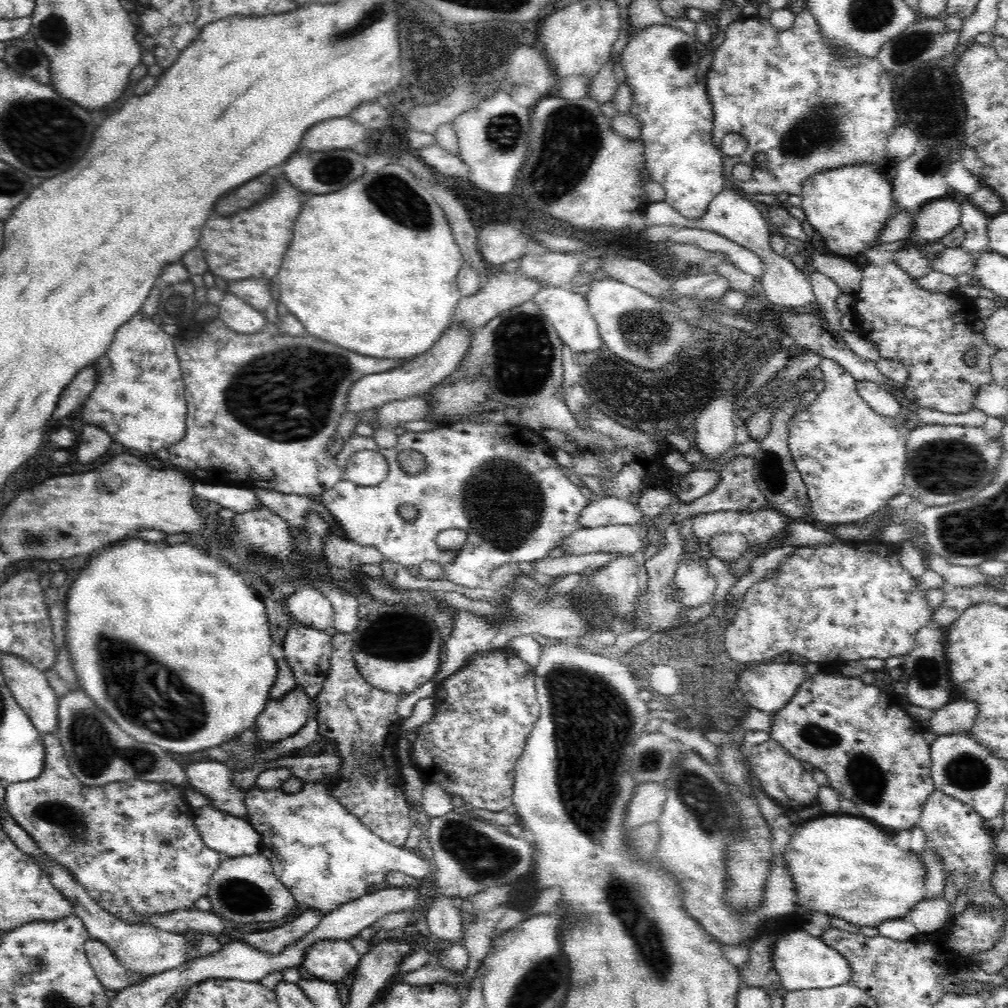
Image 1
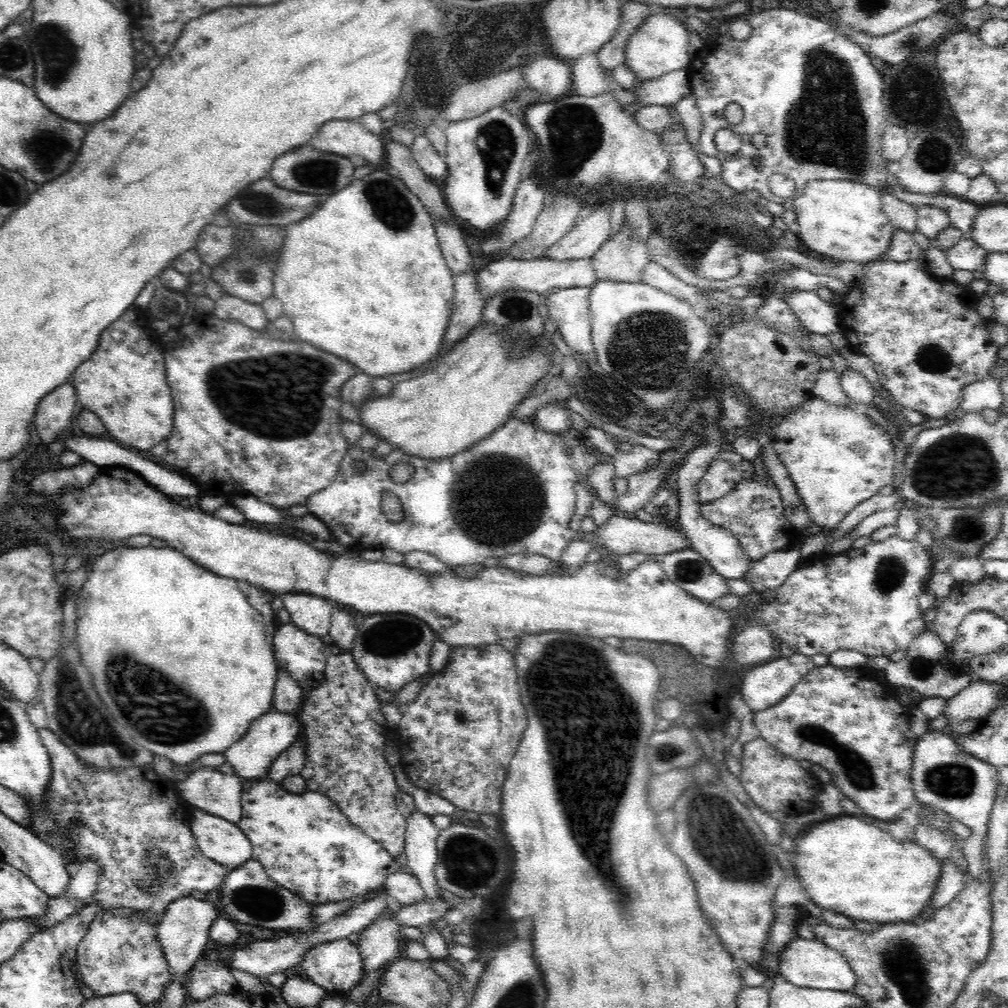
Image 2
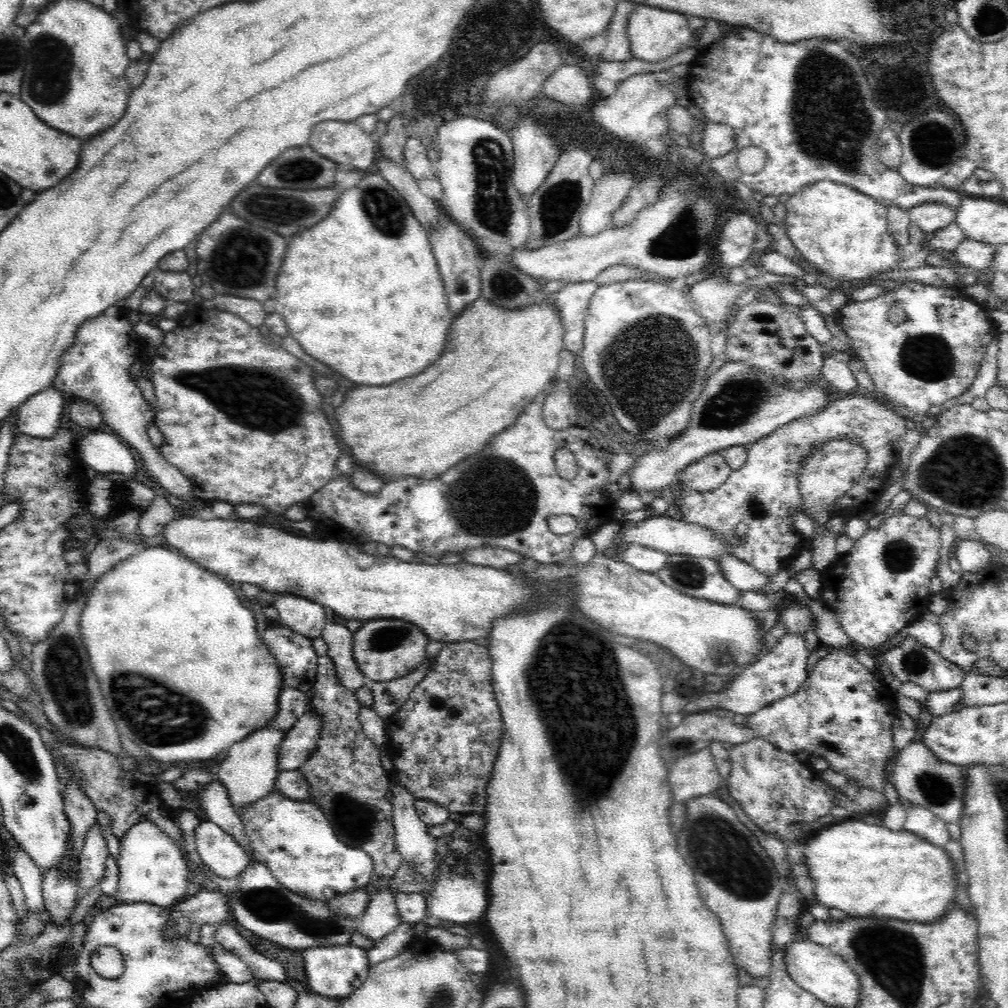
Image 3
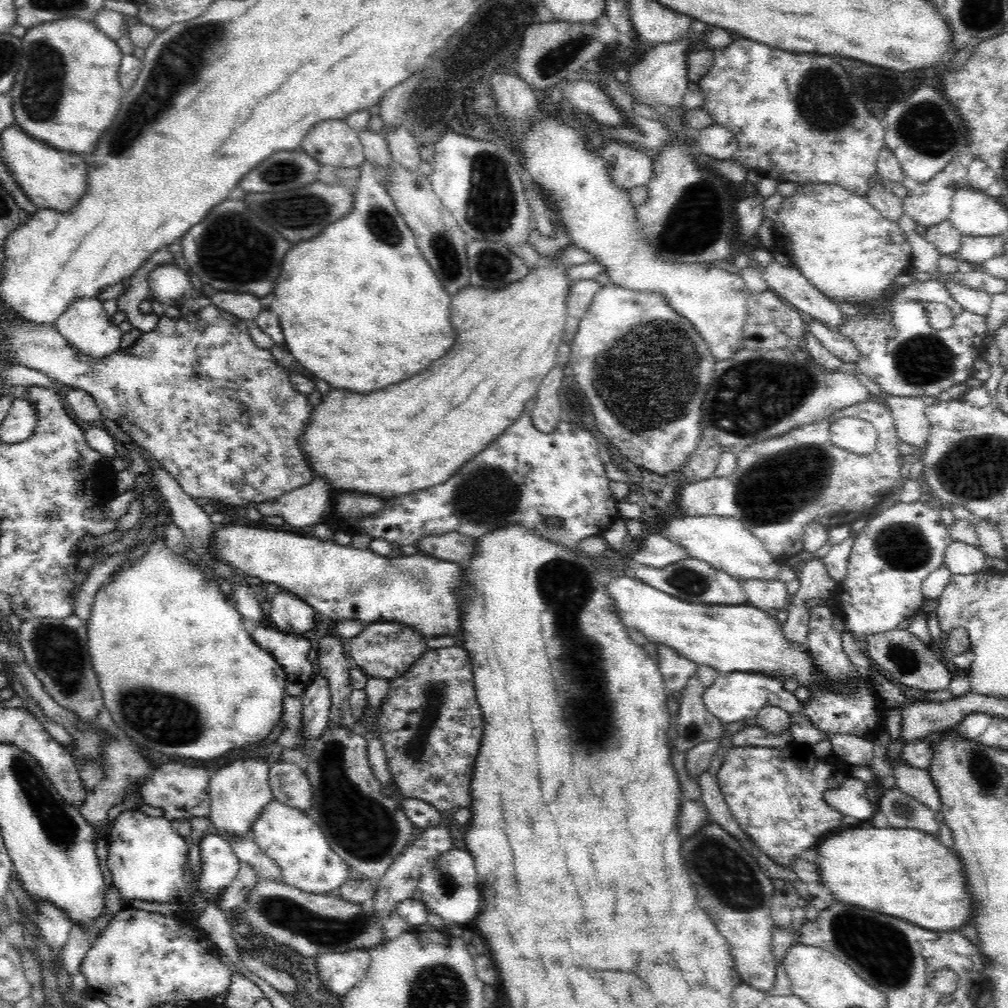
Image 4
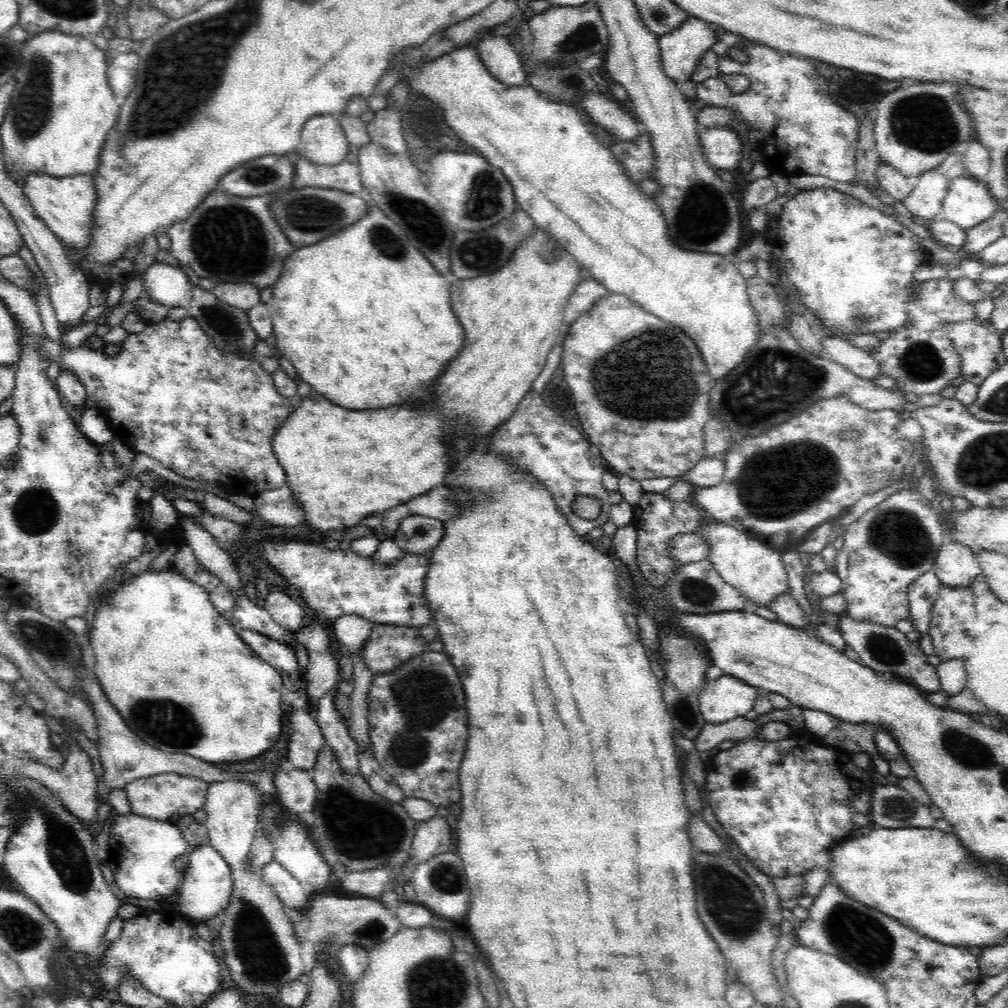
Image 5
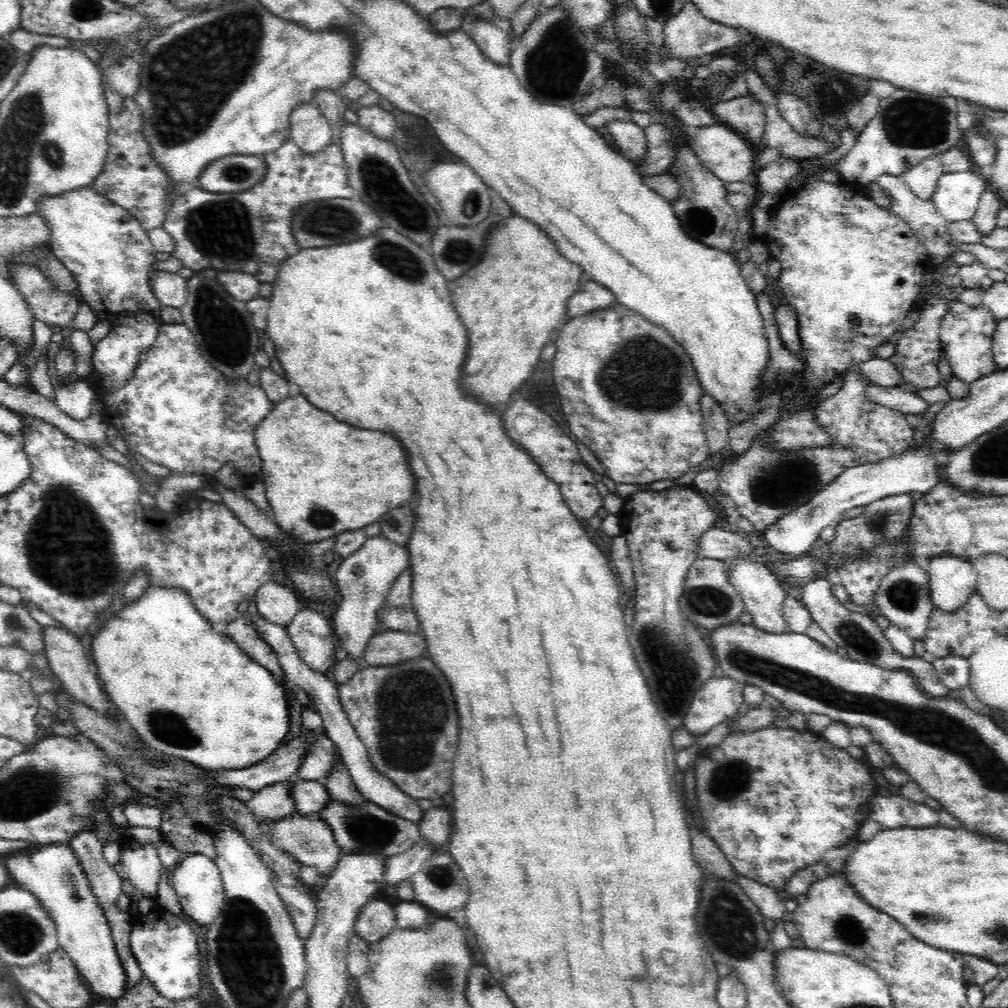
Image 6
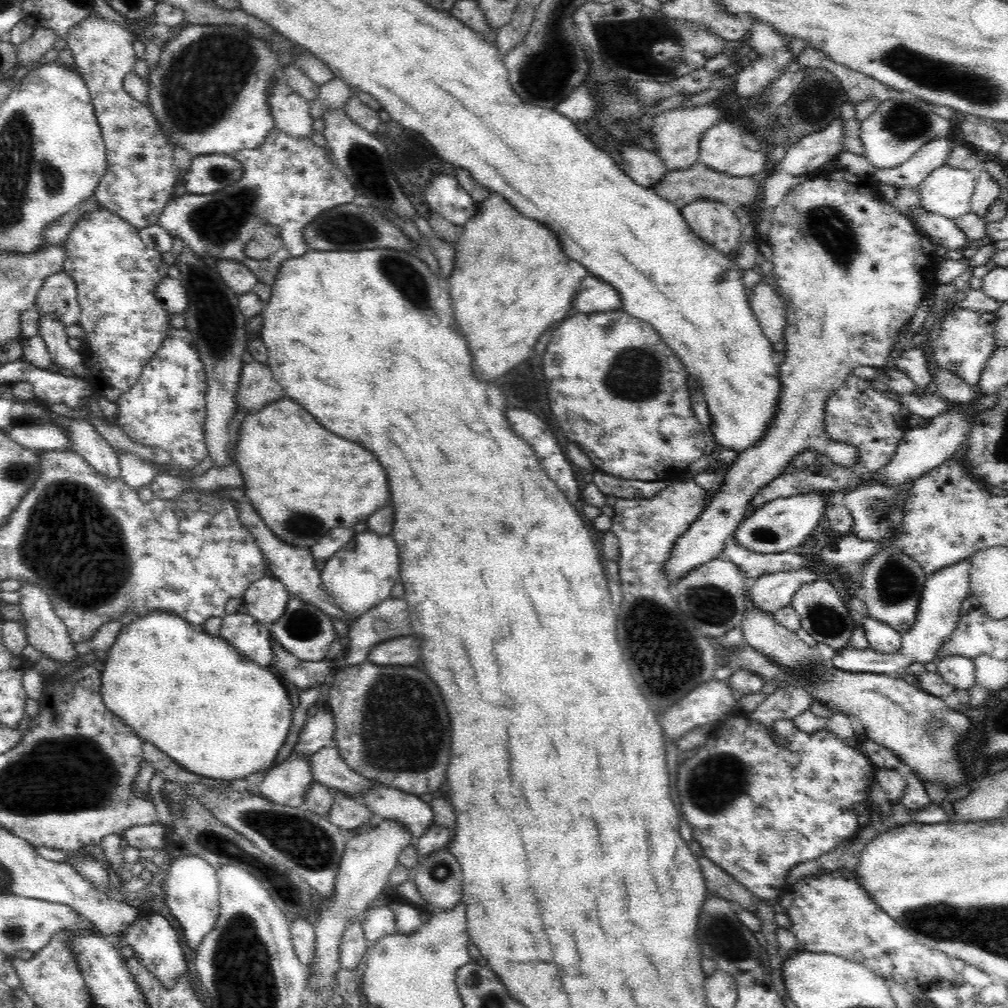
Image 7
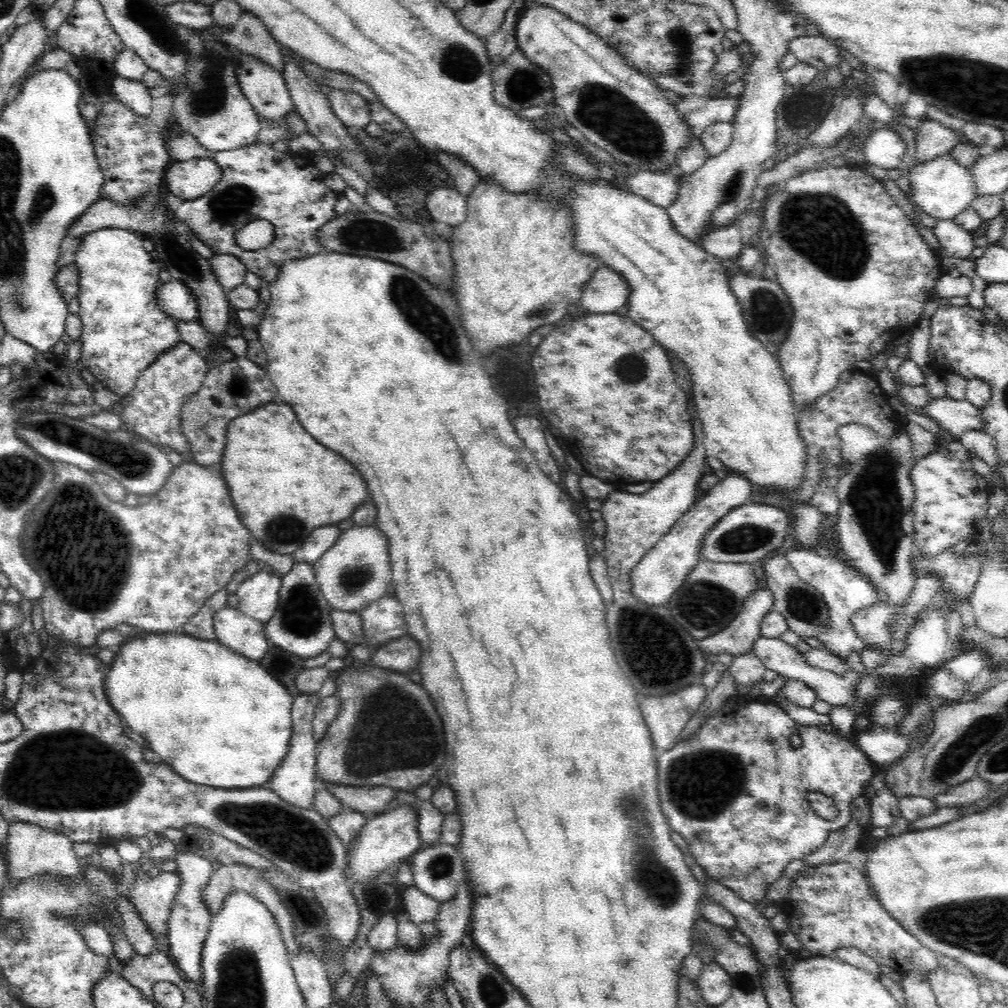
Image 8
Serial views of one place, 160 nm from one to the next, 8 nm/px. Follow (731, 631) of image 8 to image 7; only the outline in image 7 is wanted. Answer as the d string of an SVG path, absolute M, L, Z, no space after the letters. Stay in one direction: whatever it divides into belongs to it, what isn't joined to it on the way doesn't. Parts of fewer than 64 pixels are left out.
M800 568L792 572L772 572L755 580L751 590L752 603L759 610L776 614L779 608L790 605L799 588L821 579L821 574Z

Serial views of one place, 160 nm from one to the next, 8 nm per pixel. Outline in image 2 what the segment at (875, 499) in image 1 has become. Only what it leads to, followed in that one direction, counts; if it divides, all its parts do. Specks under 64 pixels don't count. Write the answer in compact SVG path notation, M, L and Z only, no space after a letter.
M812 395L809 398L805 398L805 401L801 404L800 408L797 408L794 412L789 413L786 417L782 418L780 424L774 426L773 432L774 436L772 436L772 440L770 441L772 441L774 451L778 453L778 457L782 459L788 474L792 477L792 481L794 481L794 485L796 485L796 490L802 499L806 512L810 515L810 518L816 525L822 527L822 530L835 529L836 526L848 516L848 512L850 512L854 506L858 506L860 502L864 502L864 500L868 500L868 498L877 499L878 495L876 495L876 492L878 492L882 486L890 486L890 484L892 484L892 480L894 480L894 470L899 468L896 463L894 442L892 441L890 434L888 434L884 428L876 425L876 422L874 422L865 410L860 407L858 409L850 409L850 407L846 407L846 405L838 406L834 403L830 403L830 401L817 397L816 395Z

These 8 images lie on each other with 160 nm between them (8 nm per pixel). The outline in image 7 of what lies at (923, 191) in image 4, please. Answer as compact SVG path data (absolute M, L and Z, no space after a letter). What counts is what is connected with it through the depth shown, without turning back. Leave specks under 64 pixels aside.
M937 139L925 145L916 155L896 168L878 169L874 177L877 181L890 184L898 189L919 190L924 178L936 168L946 165L955 143L952 139Z

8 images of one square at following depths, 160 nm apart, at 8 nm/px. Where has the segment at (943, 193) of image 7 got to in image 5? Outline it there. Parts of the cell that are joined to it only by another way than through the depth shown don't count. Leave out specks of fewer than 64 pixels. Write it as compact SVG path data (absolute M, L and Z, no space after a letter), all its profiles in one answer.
M960 176L950 179L940 217L968 230L994 217L999 209L984 181Z

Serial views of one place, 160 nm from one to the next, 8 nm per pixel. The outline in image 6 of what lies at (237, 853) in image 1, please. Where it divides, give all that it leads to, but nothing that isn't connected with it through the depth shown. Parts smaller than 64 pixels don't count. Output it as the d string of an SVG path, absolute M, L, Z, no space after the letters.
M192 853L170 872L170 885L176 890L185 915L190 916L198 925L208 927L220 914L224 905L224 883L215 860L204 853Z

